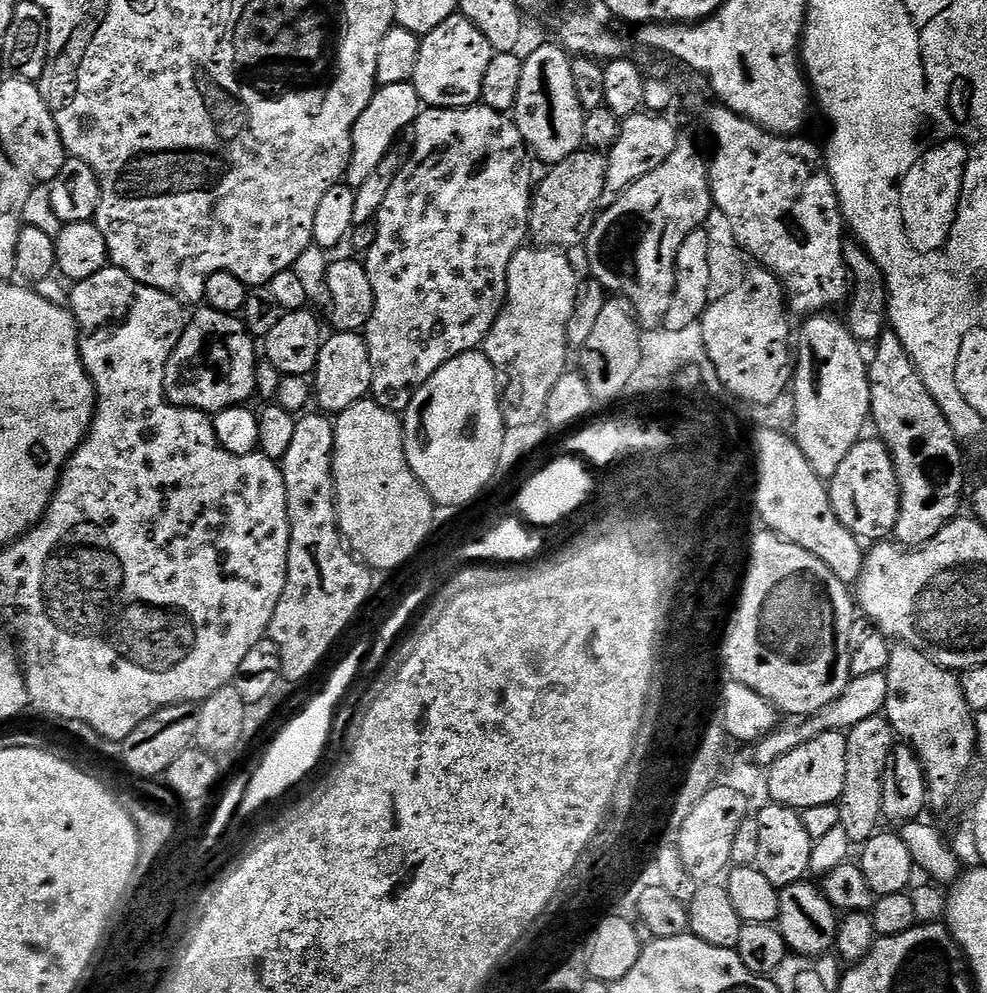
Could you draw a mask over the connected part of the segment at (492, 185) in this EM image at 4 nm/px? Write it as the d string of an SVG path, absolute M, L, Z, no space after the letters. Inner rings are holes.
M482 102L472 104L468 108L425 107L416 118L415 132L416 145L413 146L408 160L406 156L401 163L390 190L386 190L386 196L382 198L382 204L376 211L374 221L376 237L373 238L372 245L368 248L368 257L363 257L362 260L372 287L372 306L362 324L362 335L370 350L370 366L372 367L370 396L377 404L397 414L403 413L417 387L425 384L442 365L450 362L455 356L461 356L463 352L479 349L484 339L488 337L488 331L491 330L492 323L496 321L496 315L501 310L508 290L508 267L514 254L526 240L528 210L532 207L534 191L533 161L530 159L530 149L524 143L516 121L511 115L498 110L490 110Z

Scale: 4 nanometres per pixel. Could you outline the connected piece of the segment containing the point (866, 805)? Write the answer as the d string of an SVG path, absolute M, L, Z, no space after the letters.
M883 714L866 718L866 722L858 722L858 726L848 729L846 733L846 782L838 803L840 828L846 830L846 838L850 838L854 846L862 846L881 827L884 771L897 740L887 716Z

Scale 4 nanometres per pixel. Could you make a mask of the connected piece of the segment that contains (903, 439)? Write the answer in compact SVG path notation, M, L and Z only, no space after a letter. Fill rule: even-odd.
M886 328L883 333L879 336L878 340L875 341L874 356L869 359L868 366L868 381L870 382L870 394L871 394L871 423L877 432L877 437L883 441L887 446L888 452L891 454L892 464L895 466L895 474L899 480L899 490L900 490L900 502L899 502L899 512L898 518L895 522L895 530L893 532L893 537L895 541L906 548L917 548L923 545L926 541L932 540L941 529L949 522L957 517L957 512L960 506L960 496L964 490L964 462L962 460L962 450L960 447L961 443L952 428L952 424L948 420L947 413L944 413L938 406L936 399L930 394L922 382L921 376L918 374L912 360L909 358L908 351L902 346L901 339L898 338L895 331L891 328Z

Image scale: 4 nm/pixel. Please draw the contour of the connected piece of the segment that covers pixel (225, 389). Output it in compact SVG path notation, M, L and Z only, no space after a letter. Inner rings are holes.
M200 306L195 309L196 312L187 317L184 332L180 336L180 341L178 346L172 351L172 357L168 360L168 365L164 371L164 397L170 401L175 408L193 408L199 412L207 412L209 414L215 414L226 410L227 408L238 408L249 403L248 399L253 399L256 396L256 365L258 363L258 348L256 348L252 343L254 343L253 337L249 335L246 331L243 323L235 315L229 314L227 312L219 312L213 308L207 306Z

